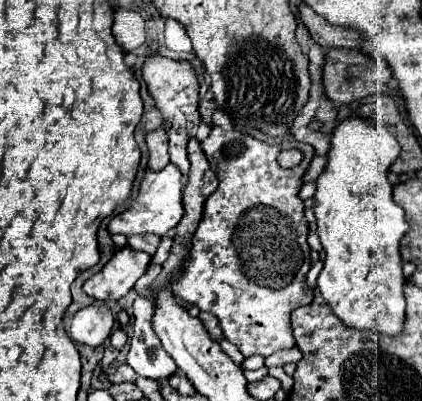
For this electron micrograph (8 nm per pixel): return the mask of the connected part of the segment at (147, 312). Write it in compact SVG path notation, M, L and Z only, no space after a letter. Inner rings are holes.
M137 297L135 335L129 341L129 351L125 361L129 367L135 369L137 375L165 383L169 375L177 371L177 367L171 355L167 355L167 351L159 343L159 337L151 327L151 317L153 317L153 301L147 297Z

